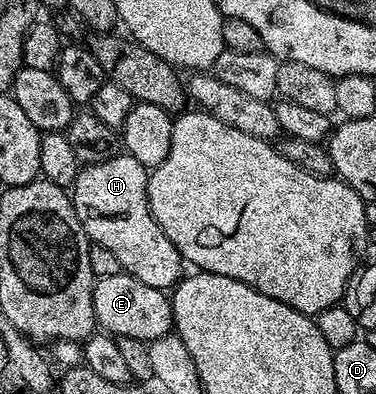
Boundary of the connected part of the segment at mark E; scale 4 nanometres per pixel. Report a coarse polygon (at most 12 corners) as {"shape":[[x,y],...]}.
{"shape":[[124,272],[94,281],[98,327],[148,344],[170,295]]}

